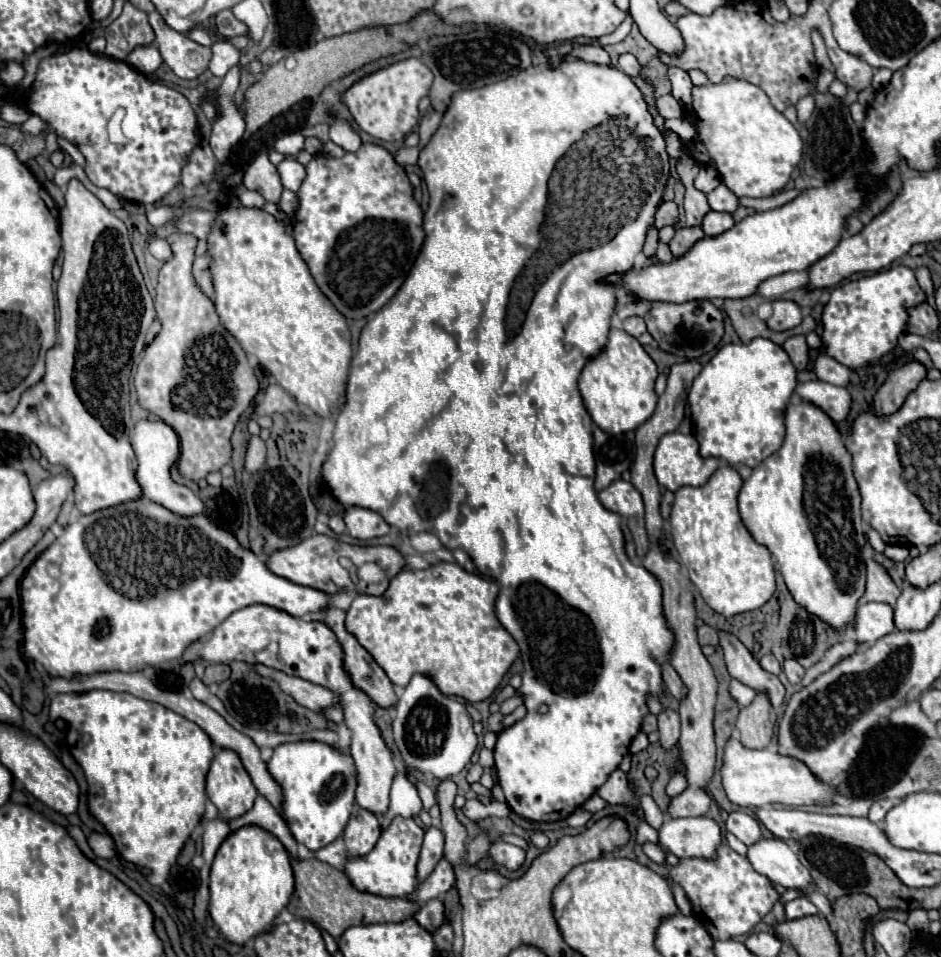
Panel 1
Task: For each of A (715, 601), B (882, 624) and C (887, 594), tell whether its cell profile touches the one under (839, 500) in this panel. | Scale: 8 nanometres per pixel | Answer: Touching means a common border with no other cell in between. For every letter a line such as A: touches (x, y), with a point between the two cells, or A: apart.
A: touches (750, 531)
B: touches (854, 614)
C: touches (865, 579)

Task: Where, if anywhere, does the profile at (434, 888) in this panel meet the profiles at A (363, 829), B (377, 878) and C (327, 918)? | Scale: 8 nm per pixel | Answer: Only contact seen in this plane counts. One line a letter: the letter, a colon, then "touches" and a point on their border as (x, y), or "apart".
A: apart
B: touches (414, 890)
C: touches (413, 900)

